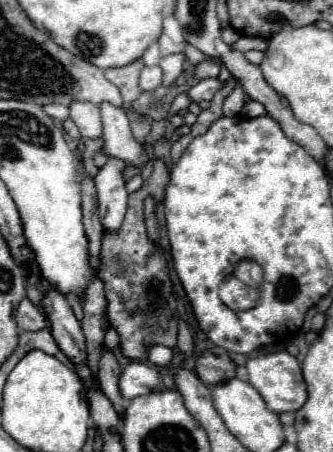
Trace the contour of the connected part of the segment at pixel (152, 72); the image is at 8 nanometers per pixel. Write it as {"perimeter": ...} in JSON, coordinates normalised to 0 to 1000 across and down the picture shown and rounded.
{"perimeter":[[[429,148],[417,192],[435,201],[459,201],[483,188],[483,153],[477,148]]]}

